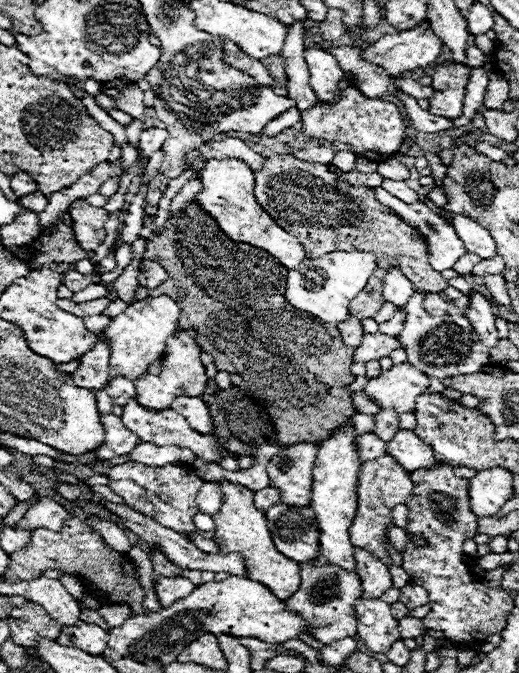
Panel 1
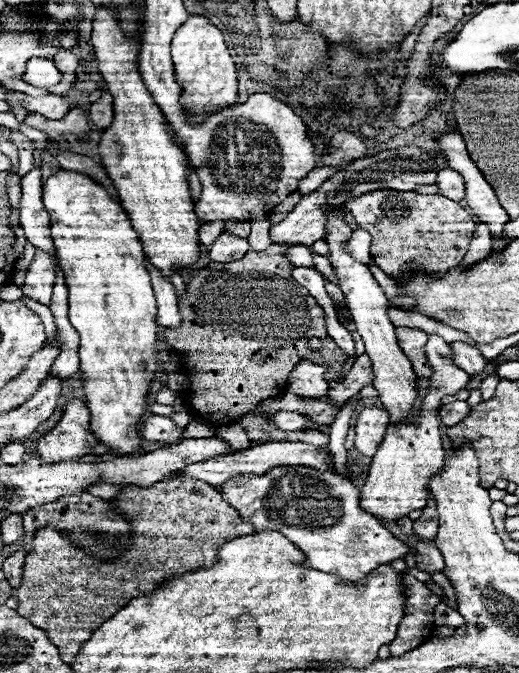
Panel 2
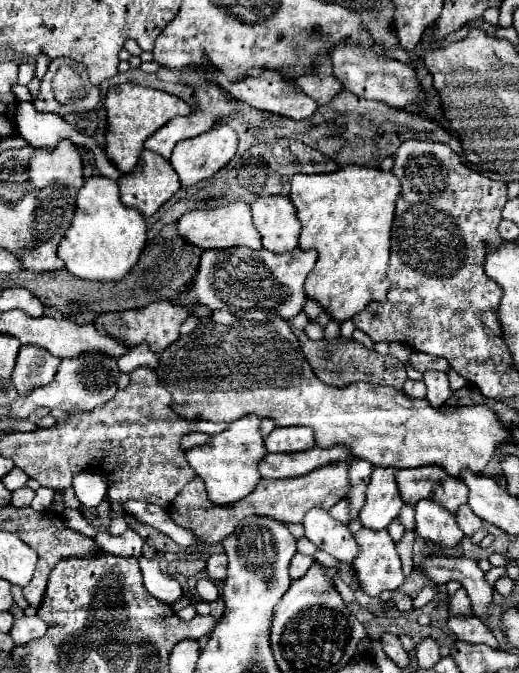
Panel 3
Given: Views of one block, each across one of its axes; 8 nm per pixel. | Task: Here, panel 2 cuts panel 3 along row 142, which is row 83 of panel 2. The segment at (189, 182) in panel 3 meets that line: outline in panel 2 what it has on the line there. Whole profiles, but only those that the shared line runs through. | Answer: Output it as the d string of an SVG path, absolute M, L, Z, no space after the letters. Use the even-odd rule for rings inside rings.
M190 16L172 40L172 58L176 68L176 82L182 88L180 104L186 108L186 120L190 124L202 122L222 108L236 104L238 82L232 72L232 58L224 44L222 32L208 22L206 16Z

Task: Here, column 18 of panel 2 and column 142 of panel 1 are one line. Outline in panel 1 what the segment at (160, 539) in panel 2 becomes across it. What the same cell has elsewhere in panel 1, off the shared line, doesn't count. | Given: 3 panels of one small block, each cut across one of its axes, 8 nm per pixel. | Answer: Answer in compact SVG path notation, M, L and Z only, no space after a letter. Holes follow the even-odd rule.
M80 518L66 520L66 526L60 532L52 532L46 528L34 530L26 548L10 554L10 568L4 578L10 582L34 580L48 568L72 572L72 574L86 578L84 584L92 592L96 592L94 596L104 604L128 604L132 610L132 616L150 612L144 608L146 590L142 588L142 584L138 580L138 572L136 572L134 562L126 554L112 550L104 542L104 538L98 532L90 530Z

